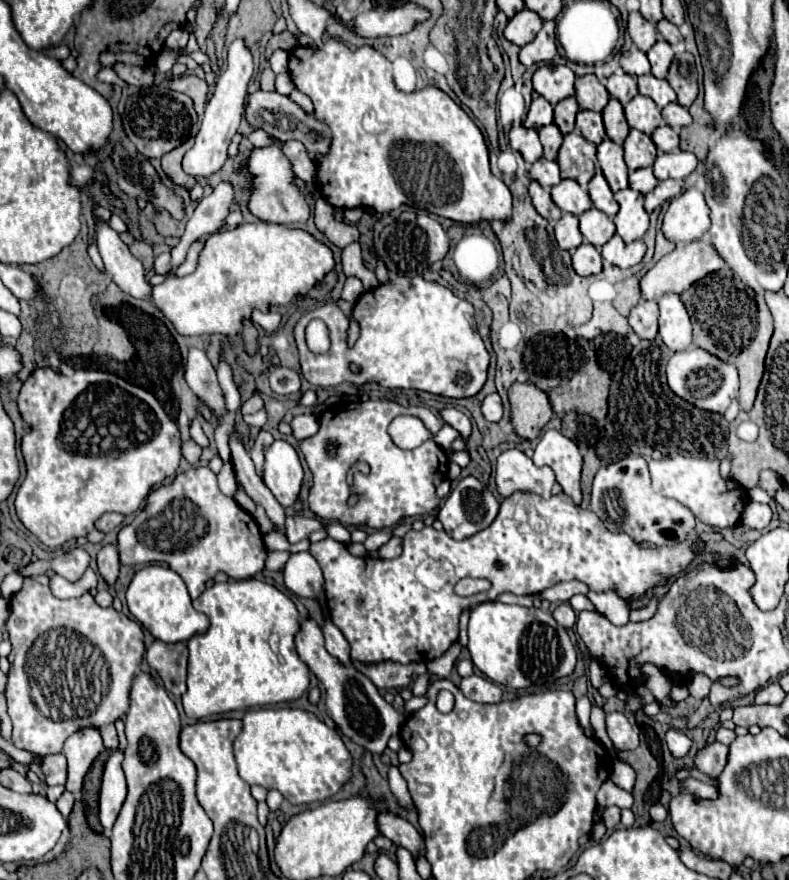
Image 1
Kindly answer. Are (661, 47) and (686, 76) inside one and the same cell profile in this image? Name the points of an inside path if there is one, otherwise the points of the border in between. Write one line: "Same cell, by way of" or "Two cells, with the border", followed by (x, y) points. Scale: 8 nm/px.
Two cells, with the border (666, 79), (670, 64), (674, 59), (676, 50)

